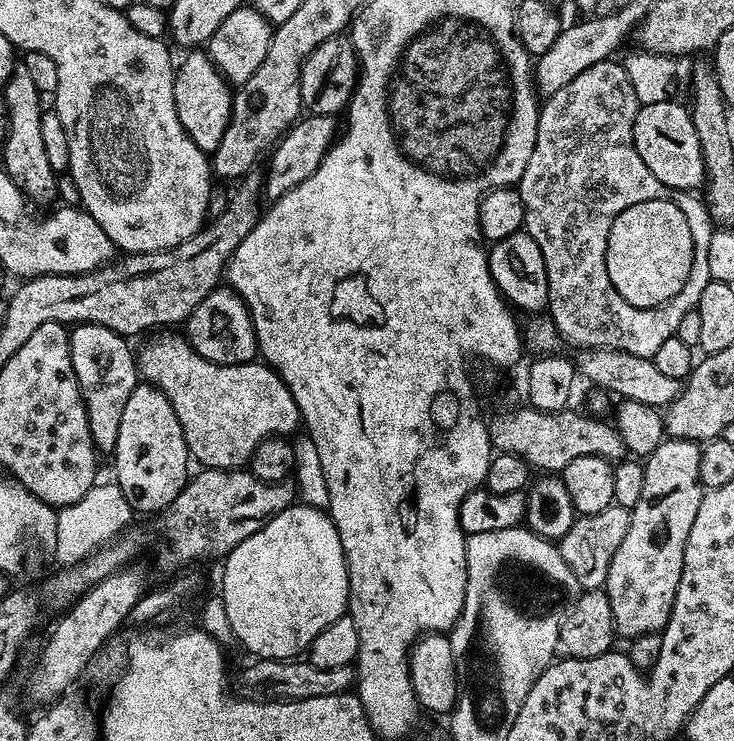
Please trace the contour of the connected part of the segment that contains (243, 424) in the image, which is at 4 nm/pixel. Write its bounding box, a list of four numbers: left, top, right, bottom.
[138,334,301,469]

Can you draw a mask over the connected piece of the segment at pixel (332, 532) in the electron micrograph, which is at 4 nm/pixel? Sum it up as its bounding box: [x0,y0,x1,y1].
[224,502,348,660]

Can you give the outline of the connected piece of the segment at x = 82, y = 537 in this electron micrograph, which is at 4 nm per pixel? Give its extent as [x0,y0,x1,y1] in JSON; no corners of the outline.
[52,482,134,567]

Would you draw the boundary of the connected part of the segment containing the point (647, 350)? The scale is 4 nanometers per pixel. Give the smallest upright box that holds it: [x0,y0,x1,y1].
[518,59,714,358]

